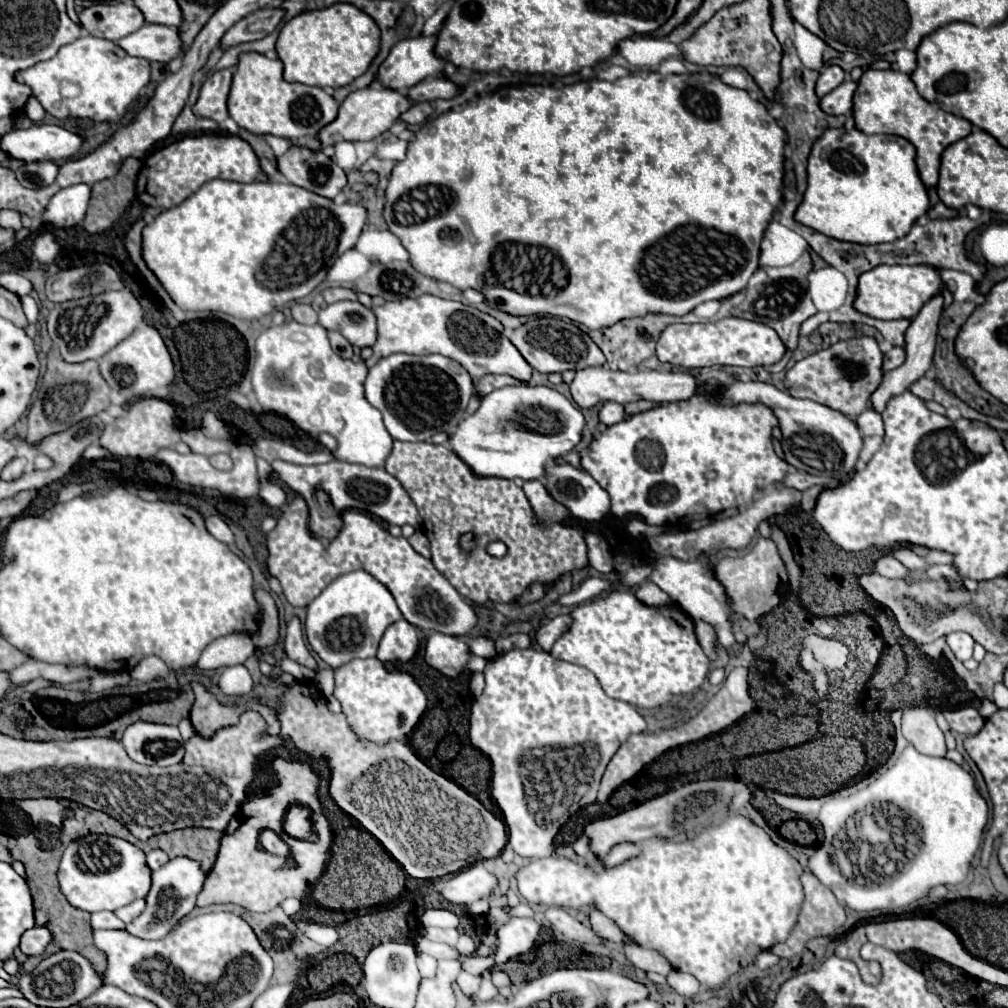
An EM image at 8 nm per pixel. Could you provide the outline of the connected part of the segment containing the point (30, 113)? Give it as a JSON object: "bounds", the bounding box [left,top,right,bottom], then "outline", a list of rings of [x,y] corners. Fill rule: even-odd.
{"bounds":[24,97,46,123],"outline":[[[34,97],[28,99],[28,103],[26,103],[26,107],[24,107],[24,113],[26,113],[26,117],[28,117],[32,123],[38,123],[38,121],[42,121],[42,119],[46,117],[46,111],[42,111],[40,103],[38,103]]]}

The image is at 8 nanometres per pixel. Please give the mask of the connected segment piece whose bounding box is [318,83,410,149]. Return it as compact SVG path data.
M373 83L366 89L354 91L340 105L338 117L318 131L320 147L324 149L340 141L372 141L378 135L386 133L408 107L410 107L410 101L402 93L392 91L392 89L382 89L382 85L378 83Z

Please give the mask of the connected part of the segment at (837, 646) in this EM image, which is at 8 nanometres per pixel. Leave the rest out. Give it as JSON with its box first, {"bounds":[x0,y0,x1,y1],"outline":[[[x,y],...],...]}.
{"bounds":[804,635,848,671],"outline":[[[810,635],[804,639],[804,645],[814,653],[816,661],[824,665],[826,671],[836,671],[846,665],[848,659],[848,649],[840,641],[834,639],[824,639],[818,635]]]}

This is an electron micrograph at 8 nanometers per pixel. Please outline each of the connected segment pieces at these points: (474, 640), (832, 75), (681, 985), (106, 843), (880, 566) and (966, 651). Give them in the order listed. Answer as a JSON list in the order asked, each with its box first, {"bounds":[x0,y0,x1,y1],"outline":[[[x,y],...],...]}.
[{"bounds":[468,635,496,659],"outline":[[[468,635],[468,645],[470,645],[472,653],[474,653],[474,655],[478,655],[478,657],[484,657],[484,659],[488,659],[488,657],[496,655],[494,641],[486,639],[484,635],[478,635],[478,637],[474,637],[474,635]]]},{"bounds":[816,65,844,97],"outline":[[[830,65],[824,73],[820,73],[820,77],[816,81],[816,95],[824,97],[834,87],[838,87],[842,81],[844,81],[844,71],[838,65]]]},{"bounds":[668,969,700,997],"outline":[[[676,969],[668,973],[668,985],[686,997],[694,997],[700,991],[700,981],[694,975],[684,973],[684,971],[676,971]]]},{"bounds":[58,835,150,911],"outline":[[[86,835],[80,837],[76,841],[72,841],[60,861],[60,871],[58,871],[58,881],[60,881],[60,889],[66,895],[66,899],[82,909],[82,911],[116,911],[122,905],[128,905],[130,901],[138,899],[138,897],[146,897],[148,889],[150,889],[150,867],[146,865],[146,855],[134,847],[132,843],[112,837],[112,835]]]},{"bounds":[874,557,908,579],"outline":[[[880,557],[880,559],[876,559],[874,571],[884,575],[884,577],[890,577],[890,579],[906,579],[908,577],[908,569],[900,561],[896,561],[892,557]]]},{"bounds":[946,633,974,661],"outline":[[[950,633],[946,637],[946,643],[948,643],[950,651],[956,655],[956,659],[966,661],[972,657],[974,641],[972,641],[972,637],[968,637],[968,633]]]}]

